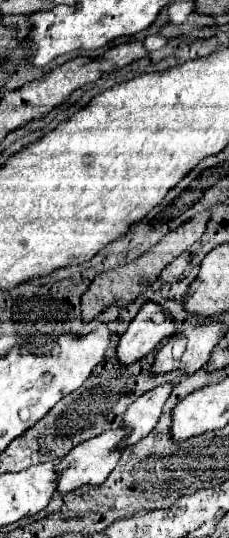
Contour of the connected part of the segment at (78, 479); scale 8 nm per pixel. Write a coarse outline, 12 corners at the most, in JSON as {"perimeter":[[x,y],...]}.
{"perimeter":[[130,428],[78,444],[60,460],[58,492],[102,484]]}

